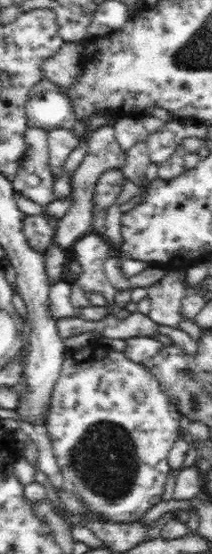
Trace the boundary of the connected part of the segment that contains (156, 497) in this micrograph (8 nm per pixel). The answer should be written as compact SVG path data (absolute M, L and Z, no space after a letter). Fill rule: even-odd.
M89 343L79 349L69 349L64 354L61 373L57 377L57 383L51 391L49 399L49 409L47 409L45 427L50 435L53 445L53 455L56 457L57 465L63 475L63 487L73 493L80 503L89 511L102 517L103 522L129 523L133 521L141 522L141 515L147 513L151 507L161 501L167 477L169 477L170 467L168 464L168 454L173 445L179 440L179 420L181 414L177 411L168 395L161 389L159 380L150 372L147 365L137 363L129 359L123 352L119 352L101 343Z

